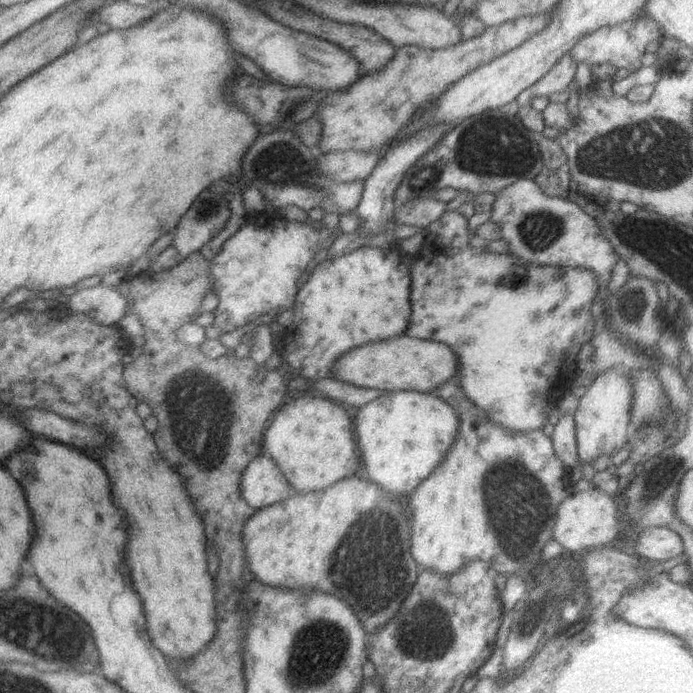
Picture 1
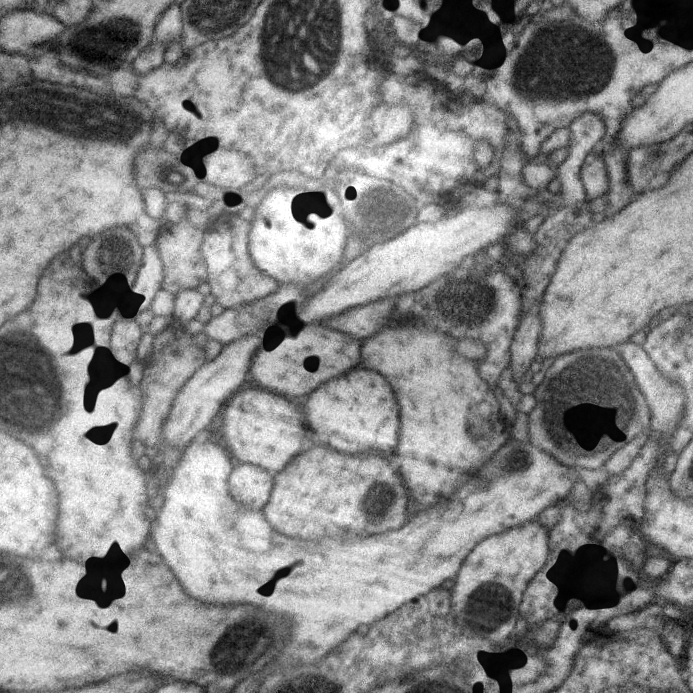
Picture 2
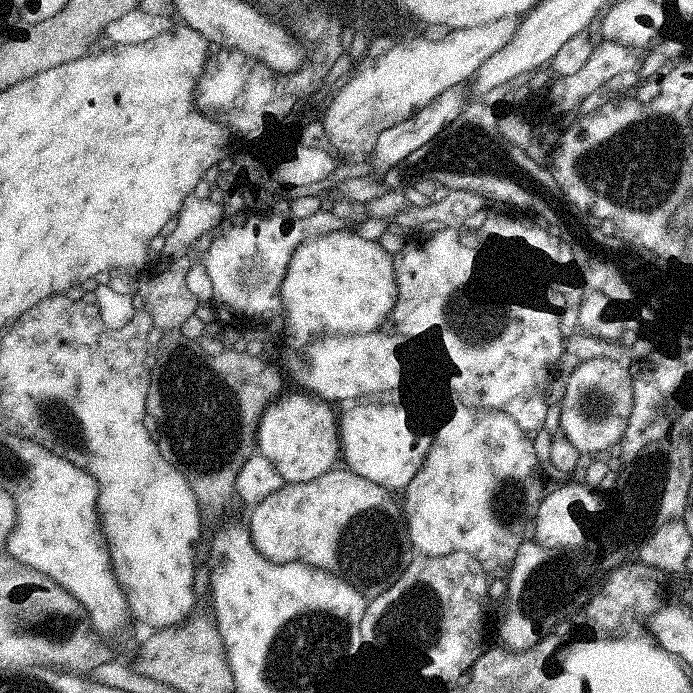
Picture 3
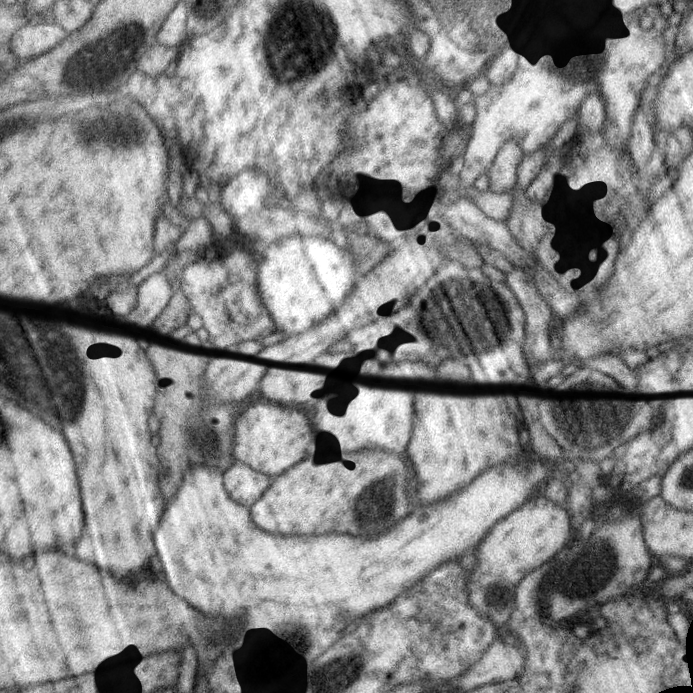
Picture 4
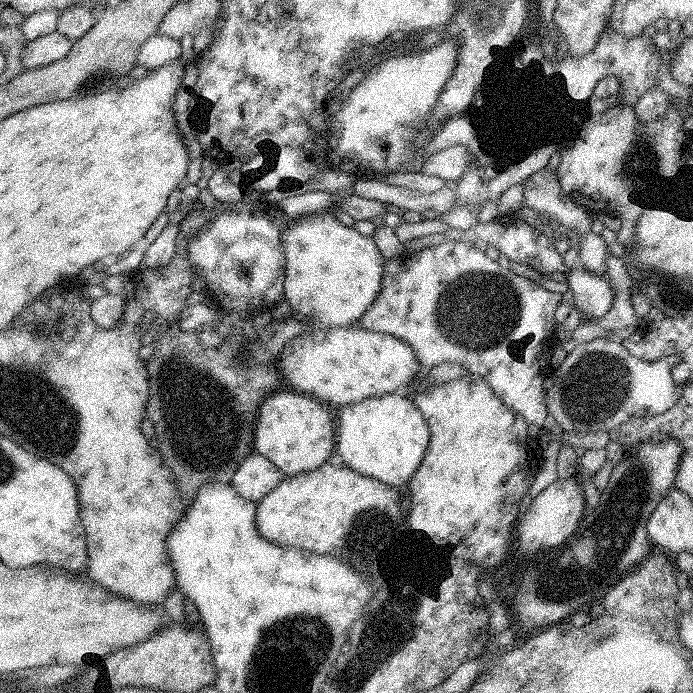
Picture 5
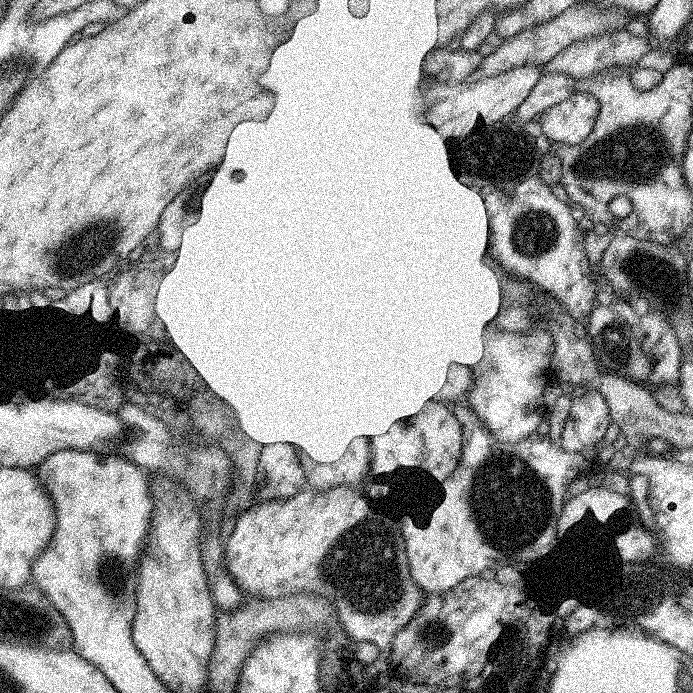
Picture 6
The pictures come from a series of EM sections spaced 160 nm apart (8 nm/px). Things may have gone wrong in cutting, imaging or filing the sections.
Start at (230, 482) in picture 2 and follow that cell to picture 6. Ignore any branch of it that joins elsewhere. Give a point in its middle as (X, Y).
(278, 473)

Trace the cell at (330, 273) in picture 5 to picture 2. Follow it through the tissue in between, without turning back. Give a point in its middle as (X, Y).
(295, 236)

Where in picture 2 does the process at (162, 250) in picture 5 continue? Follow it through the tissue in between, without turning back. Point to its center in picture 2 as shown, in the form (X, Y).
(148, 281)

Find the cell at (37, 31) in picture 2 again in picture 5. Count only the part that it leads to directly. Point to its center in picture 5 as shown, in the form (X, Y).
(38, 53)

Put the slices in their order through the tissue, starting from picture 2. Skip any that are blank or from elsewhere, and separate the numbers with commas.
2, 4, 5, 3, 1, 6

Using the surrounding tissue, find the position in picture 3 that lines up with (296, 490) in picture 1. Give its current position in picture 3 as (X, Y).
(296, 485)

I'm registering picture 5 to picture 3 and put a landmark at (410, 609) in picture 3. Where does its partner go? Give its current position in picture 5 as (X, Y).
(400, 609)

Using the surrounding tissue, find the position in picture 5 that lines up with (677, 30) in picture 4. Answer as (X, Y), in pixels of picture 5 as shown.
(684, 41)

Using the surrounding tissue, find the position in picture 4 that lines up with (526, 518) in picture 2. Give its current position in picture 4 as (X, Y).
(529, 508)

